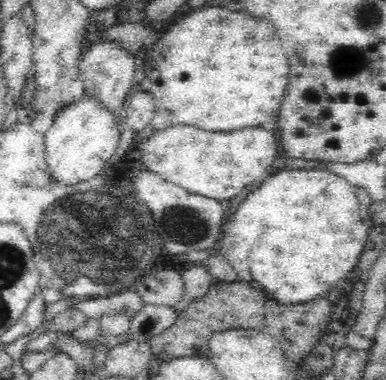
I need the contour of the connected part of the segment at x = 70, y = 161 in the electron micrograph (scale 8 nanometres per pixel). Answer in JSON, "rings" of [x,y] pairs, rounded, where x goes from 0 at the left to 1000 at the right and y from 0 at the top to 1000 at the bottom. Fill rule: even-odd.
{"rings":[[[215,250],[179,282],[168,282],[114,358],[114,429],[135,487],[179,492],[241,471],[262,455],[272,424],[293,408],[308,382],[311,345],[303,313]]]}

